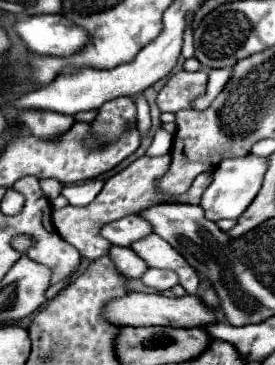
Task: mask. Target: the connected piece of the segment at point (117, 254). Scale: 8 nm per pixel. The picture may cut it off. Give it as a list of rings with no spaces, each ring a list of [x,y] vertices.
[[[112,246],[110,252],[108,252],[108,256],[116,264],[118,272],[122,276],[126,276],[126,278],[140,278],[140,274],[144,274],[144,268],[148,268],[146,262],[142,258],[138,258],[136,252],[130,250],[130,248]]]

